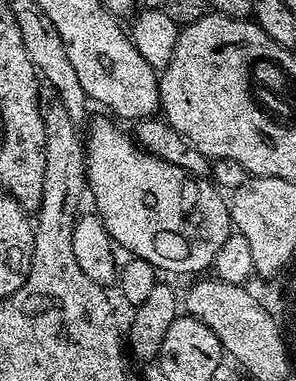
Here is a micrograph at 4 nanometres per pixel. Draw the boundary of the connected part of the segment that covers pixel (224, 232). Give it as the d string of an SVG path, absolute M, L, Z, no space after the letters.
M109 116L95 117L89 122L90 127L87 135L85 136L85 157L87 159L87 173L85 175L86 185L90 194L94 199L96 205L95 210L100 219L106 225L107 231L110 233L113 242L119 247L123 247L128 250L129 254L132 254L135 258L148 260L152 265L157 267L157 270L161 272L168 271L170 273L194 273L193 275L201 274L206 268L208 270L213 266L216 255L225 244L226 237L232 234L231 226L231 208L229 202L224 199L221 190L212 184L209 180L195 177L189 174L188 171L182 169L180 166L172 165L168 161L164 161L159 156L153 154L150 151L145 150L138 144L135 138L128 132L124 133L118 126L114 125L114 122Z

